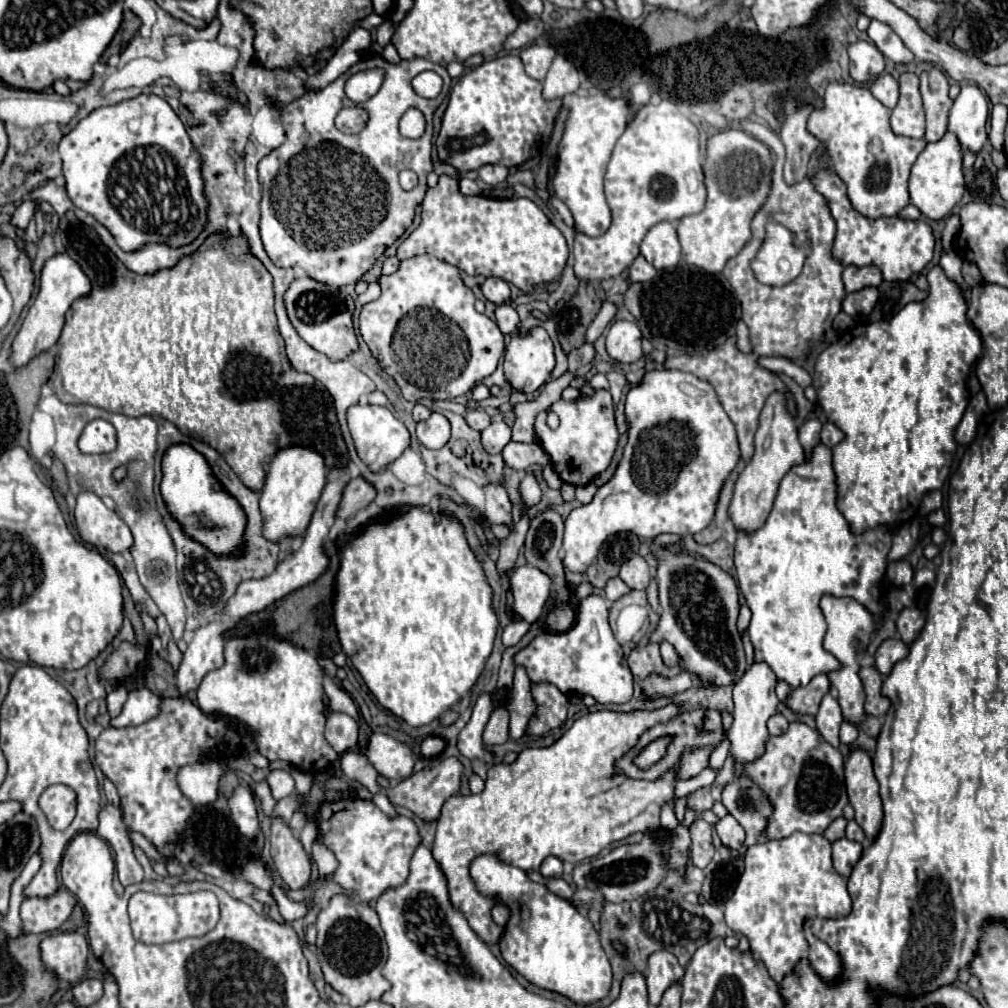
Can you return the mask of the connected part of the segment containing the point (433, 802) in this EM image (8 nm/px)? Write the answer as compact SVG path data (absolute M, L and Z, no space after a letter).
M455 757L441 759L439 765L435 765L435 767L425 767L425 769L421 769L419 773L413 773L411 777L403 779L399 785L389 787L389 789L387 789L387 797L389 797L389 801L395 803L395 805L403 805L403 807L411 809L411 811L413 811L415 815L419 815L421 819L433 821L433 819L439 817L443 803L445 803L451 795L457 795L457 793L459 793L461 771L463 771L463 765L461 765Z

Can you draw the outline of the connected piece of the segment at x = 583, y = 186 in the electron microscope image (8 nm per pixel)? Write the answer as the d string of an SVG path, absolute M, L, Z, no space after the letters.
M605 93L587 95L587 97L565 95L563 107L569 109L569 117L565 121L563 139L559 143L557 169L551 181L552 189L555 195L569 207L575 221L575 229L583 235L597 237L597 235L603 235L611 225L611 211L603 193L605 169L613 151L613 145L625 131L633 111L623 97L611 99Z

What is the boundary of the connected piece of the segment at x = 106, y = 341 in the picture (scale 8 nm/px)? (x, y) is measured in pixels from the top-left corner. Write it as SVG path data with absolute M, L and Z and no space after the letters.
M67 213L65 217L61 217L61 241L65 245L65 251L81 265L81 269L87 273L87 277L91 279L93 291L87 297L77 299L69 313L67 313L67 323L63 327L61 333L61 341L57 345L57 355L55 355L55 367L53 367L53 375L49 377L47 385L53 389L55 395L59 395L59 399L63 399L63 403L91 403L93 407L103 407L105 411L119 411L121 415L131 415L131 417L139 417L139 415L159 415L171 423L175 423L179 427L179 431L183 431L183 435L191 435L197 437L205 443L209 443L215 451L219 451L221 457L225 457L227 465L235 471L235 475L239 475L239 479L243 479L245 487L251 487L251 491L259 493L263 489L265 483L265 465L271 461L271 457L279 451L279 449L287 449L287 447L313 447L315 451L319 451L319 455L323 455L325 459L325 467L327 471L331 469L341 469L347 467L349 463L349 451L345 445L345 439L341 435L339 429L339 421L337 421L337 413L333 409L333 399L329 395L329 391L311 375L307 373L297 373L287 355L285 355L285 343L283 337L277 331L277 323L275 323L275 311L273 311L273 281L269 271L249 253L249 245L245 241L243 235L239 235L239 239L243 241L243 247L237 245L237 237L225 235L221 237L209 237L203 247L191 255L181 259L173 269L163 269L155 275L137 275L133 271L129 271L125 265L113 265L113 253L101 245L97 239L95 243L89 241L89 227L83 225L81 221L77 221L77 217L73 213Z

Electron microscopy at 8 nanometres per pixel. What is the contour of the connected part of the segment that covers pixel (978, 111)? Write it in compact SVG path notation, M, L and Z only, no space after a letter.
M977 85L961 87L947 121L947 131L959 139L961 149L979 153L987 143L987 115L989 101Z

